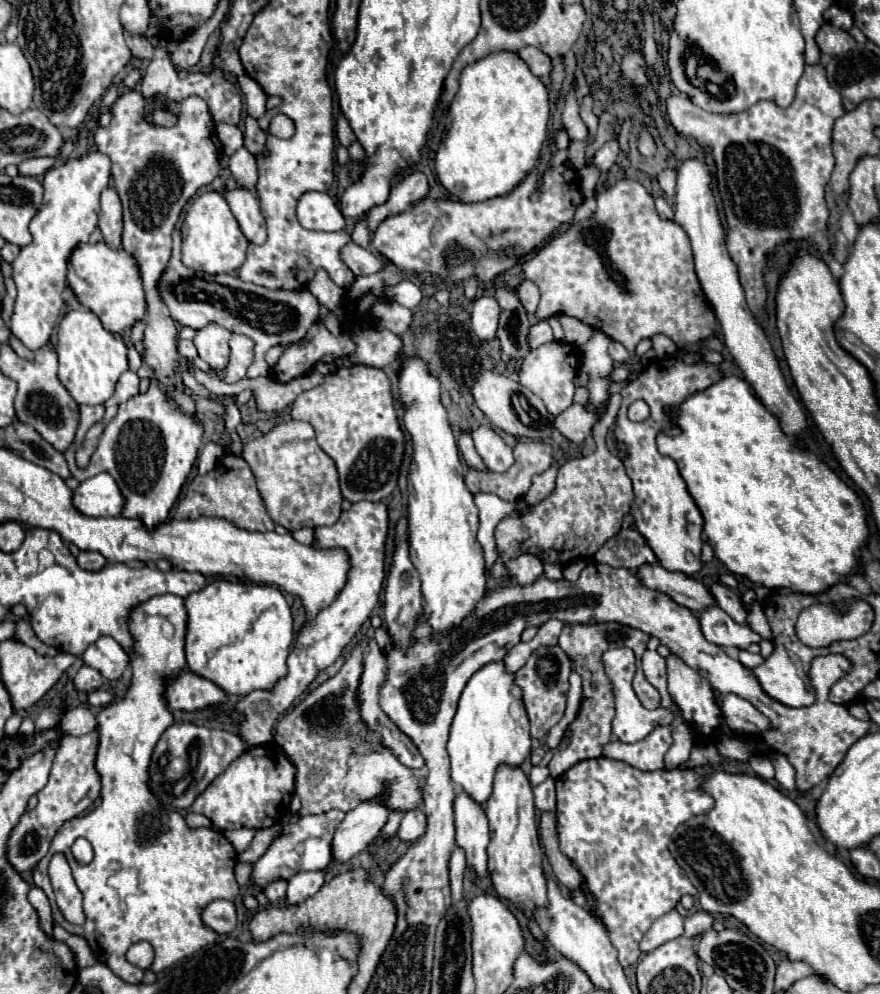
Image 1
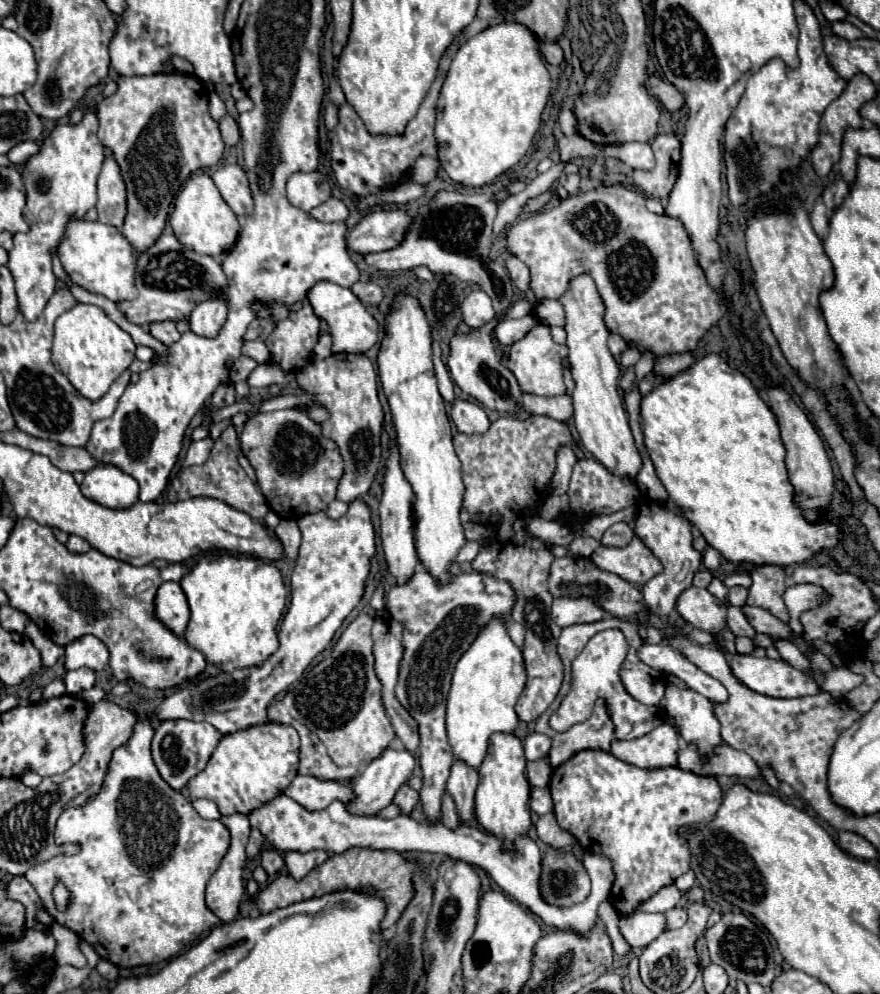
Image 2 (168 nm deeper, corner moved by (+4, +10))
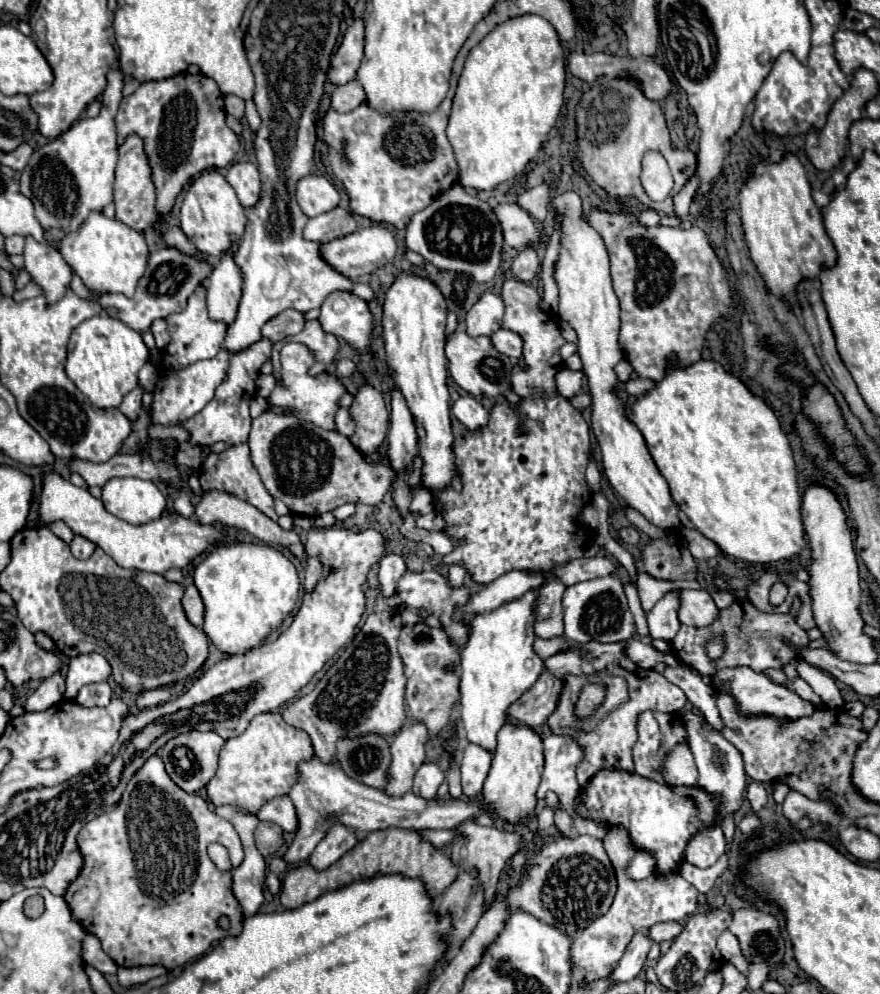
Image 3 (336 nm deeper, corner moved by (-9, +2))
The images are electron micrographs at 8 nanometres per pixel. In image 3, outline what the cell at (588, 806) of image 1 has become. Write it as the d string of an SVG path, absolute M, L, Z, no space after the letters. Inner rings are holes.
M600 770L578 792L576 810L586 820L602 822L610 828L626 828L634 848L654 856L654 872L658 876L670 876L680 870L690 838L702 828L716 824L714 816L718 816L718 800L706 796L706 792L698 788L696 804L696 786L668 786L626 770Z

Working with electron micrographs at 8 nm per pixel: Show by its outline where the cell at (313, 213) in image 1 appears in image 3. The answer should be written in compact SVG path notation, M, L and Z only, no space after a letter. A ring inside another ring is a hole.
M306 176L296 186L296 200L302 212L310 218L330 212L338 206L340 194L324 176Z

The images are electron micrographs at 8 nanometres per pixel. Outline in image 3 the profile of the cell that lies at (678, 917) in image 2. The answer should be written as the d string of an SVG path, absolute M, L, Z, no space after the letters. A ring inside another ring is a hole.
M662 922L662 924L654 924L650 928L650 938L656 942L664 942L664 940L674 940L680 932L682 932L684 924L680 922Z

